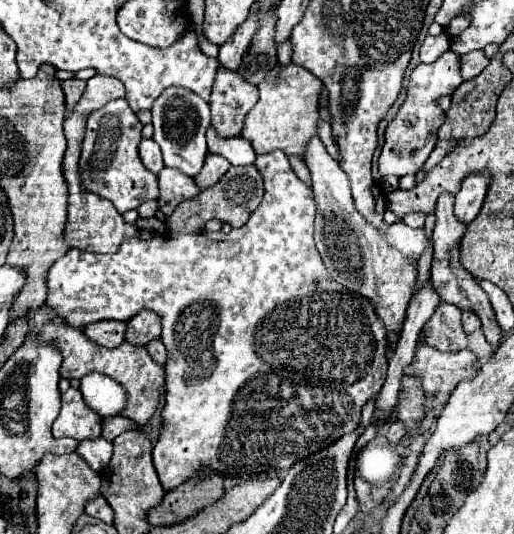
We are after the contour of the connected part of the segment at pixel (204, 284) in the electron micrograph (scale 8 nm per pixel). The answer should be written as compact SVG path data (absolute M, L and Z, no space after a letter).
M210 126L208 128L208 150L210 154L220 154L232 166L250 166L256 160L256 168L262 174L264 180L264 198L260 206L252 212L250 220L238 228L232 230L230 234L224 232L206 232L206 234L184 234L184 236L154 236L150 240L138 240L130 238L126 240L116 254L94 254L94 252L82 252L72 248L64 258L60 258L48 272L46 276L46 286L48 286L48 300L46 304L54 314L58 314L68 326L72 328L84 328L92 322L100 320L120 320L128 322L134 318L134 314L142 310L152 310L160 316L162 320L162 342L168 350L168 360L166 360L166 404L162 410L162 430L160 438L154 446L154 466L158 472L158 478L164 486L164 490L172 490L180 484L184 484L190 478L202 476L202 468L208 468L220 476L232 478L244 478L244 476L256 476L256 474L268 474L270 470L286 470L290 468L296 460L308 458L310 454L318 452L320 448L330 446L330 442L342 438L342 434L350 434L358 424L360 424L360 412L364 404L380 392L384 378L386 378L386 344L384 344L384 324L376 316L372 304L362 298L360 294L348 292L338 282L334 282L324 264L320 254L316 252L314 246L314 212L316 212L316 202L312 196L312 190L306 188L304 182L298 180L298 176L292 172L292 166L288 158L280 152L274 150L270 154L262 154L256 158L254 148L250 142L244 138L234 138L234 140L222 140L216 136L216 130Z

